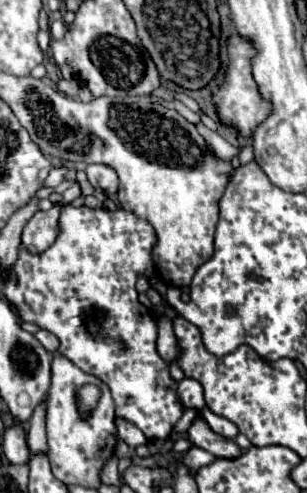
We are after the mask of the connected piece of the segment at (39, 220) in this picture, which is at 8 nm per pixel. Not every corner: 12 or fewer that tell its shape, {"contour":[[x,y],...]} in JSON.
{"contour":[[59,207],[37,211],[23,229],[23,243],[35,253],[59,235]]}

